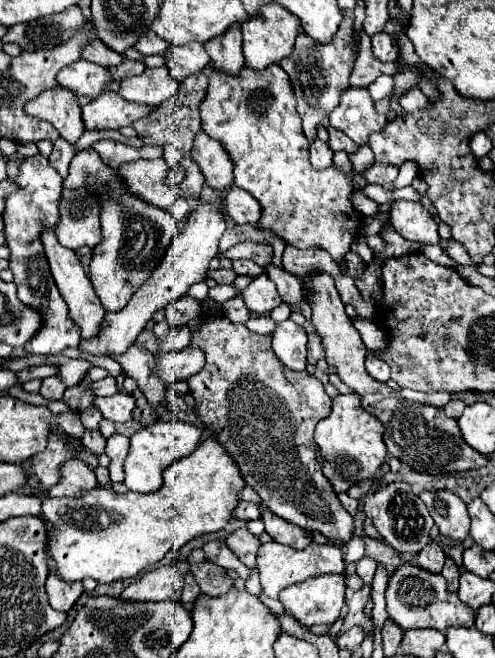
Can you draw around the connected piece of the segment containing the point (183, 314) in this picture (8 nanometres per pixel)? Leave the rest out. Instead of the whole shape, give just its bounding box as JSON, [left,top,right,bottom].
[165,295,201,325]

